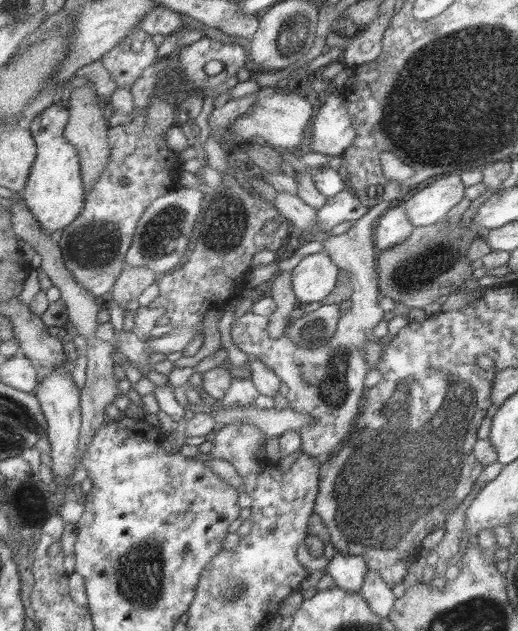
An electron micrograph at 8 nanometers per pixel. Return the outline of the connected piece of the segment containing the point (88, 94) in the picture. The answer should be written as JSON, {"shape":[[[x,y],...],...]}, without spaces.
{"shape":[[[84,77],[84,79],[87,80],[87,83],[82,87],[76,89],[71,87],[70,97],[66,105],[69,117],[66,121],[63,135],[69,143],[72,143],[72,146],[76,147],[85,201],[85,196],[91,191],[92,185],[100,178],[108,164],[109,144],[107,143],[107,130],[109,127],[104,124],[102,109],[98,105],[101,99],[94,92],[94,83],[90,78]]]}

